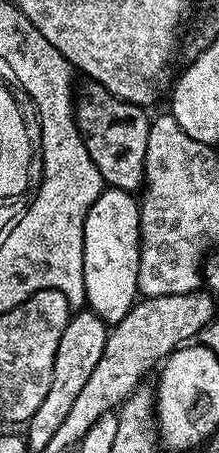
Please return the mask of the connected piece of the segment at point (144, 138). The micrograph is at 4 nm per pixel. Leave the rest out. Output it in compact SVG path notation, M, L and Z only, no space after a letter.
M94 82L84 85L80 92L78 89L73 103L75 121L85 150L89 150L89 158L93 158L93 166L97 166L108 189L138 193L144 187L143 167L151 120L143 113L146 111L140 105L118 100L113 94L109 94L109 90L105 90L105 86Z

